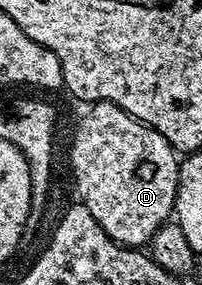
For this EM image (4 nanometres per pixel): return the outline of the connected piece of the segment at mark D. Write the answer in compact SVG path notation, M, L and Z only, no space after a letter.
M95 103L78 123L74 140L70 143L70 167L74 170L74 183L78 186L77 198L96 217L100 229L112 241L123 247L142 249L149 244L156 229L167 226L174 213L176 189L178 188L179 156L166 138L138 119L132 118L124 109L111 103Z

